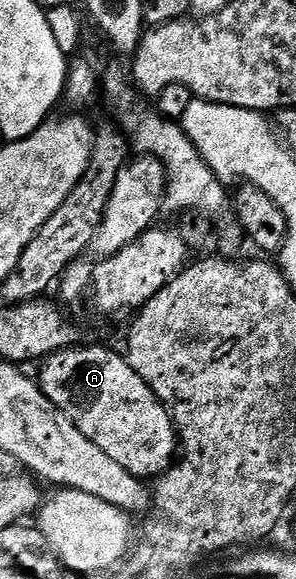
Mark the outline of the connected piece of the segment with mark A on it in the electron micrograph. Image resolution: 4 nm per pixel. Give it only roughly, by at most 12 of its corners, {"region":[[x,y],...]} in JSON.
{"region":[[124,353],[40,363],[41,390],[115,464],[156,479],[179,435]]}

